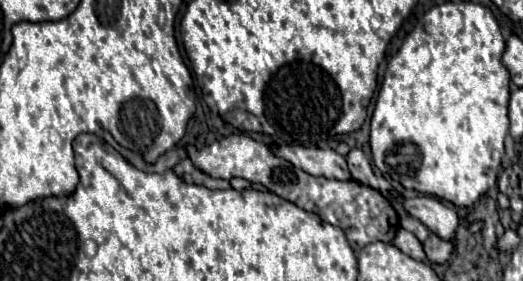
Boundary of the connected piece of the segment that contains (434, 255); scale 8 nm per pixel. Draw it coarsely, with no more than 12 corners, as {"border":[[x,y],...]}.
{"border":[[435,233],[425,241],[427,259],[447,263],[453,245]]}

